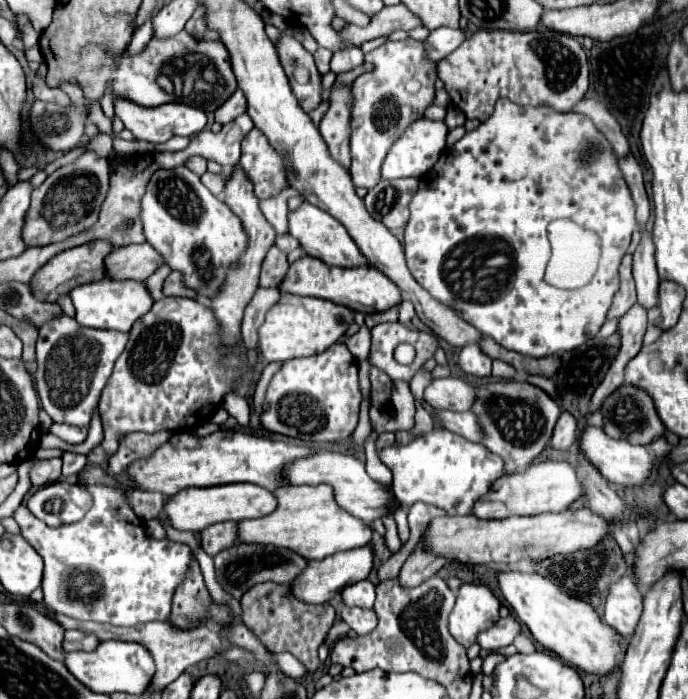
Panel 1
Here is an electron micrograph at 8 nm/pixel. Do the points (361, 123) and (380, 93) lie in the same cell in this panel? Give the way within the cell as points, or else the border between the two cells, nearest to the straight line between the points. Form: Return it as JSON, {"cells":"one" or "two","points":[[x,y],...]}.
{"cells":"one","points":[[366,107]]}

